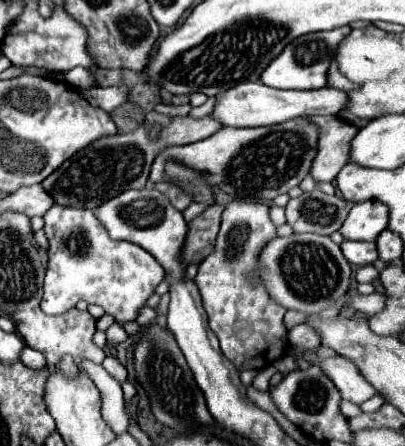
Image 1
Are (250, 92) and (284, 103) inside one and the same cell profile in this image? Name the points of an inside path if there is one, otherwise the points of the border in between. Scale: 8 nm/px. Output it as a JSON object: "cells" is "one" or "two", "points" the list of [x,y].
{"cells":"one","points":[[265,101]]}

